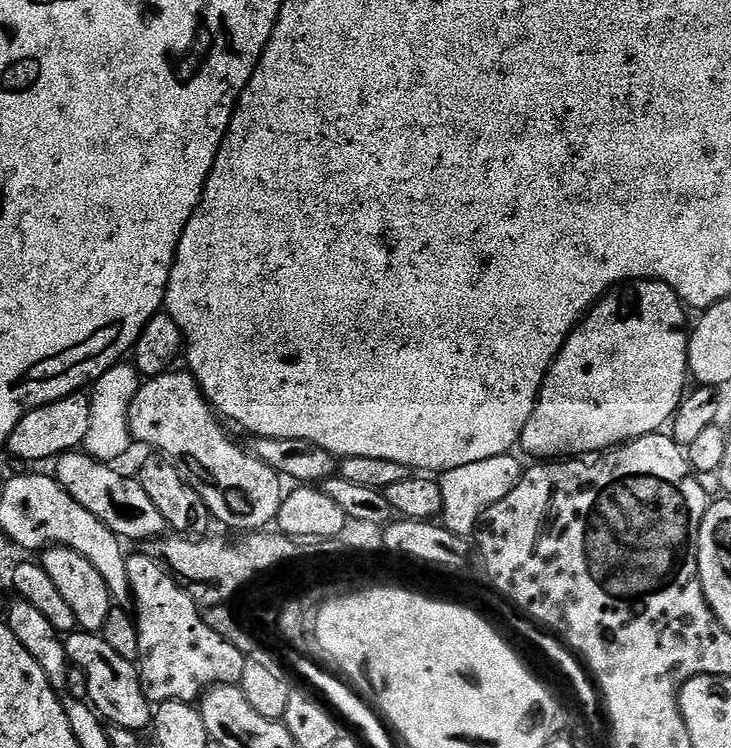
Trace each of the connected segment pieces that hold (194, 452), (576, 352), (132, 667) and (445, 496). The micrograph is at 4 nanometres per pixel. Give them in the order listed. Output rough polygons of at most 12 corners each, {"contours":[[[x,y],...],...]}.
{"contours":[[[187,370],[141,383],[131,439],[224,524],[275,521],[281,477],[224,437]],[[617,286],[540,387],[544,462],[659,433],[690,384],[685,305]],[[103,635],[63,637],[87,701],[113,727],[151,725],[139,669]],[[515,455],[439,473],[439,519],[455,536],[477,531],[522,475]]]}

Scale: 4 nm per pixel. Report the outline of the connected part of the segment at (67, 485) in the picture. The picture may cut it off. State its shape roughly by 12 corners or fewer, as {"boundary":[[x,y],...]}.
{"boundary":[[83,450],[54,479],[123,541],[167,529],[139,479]]}

